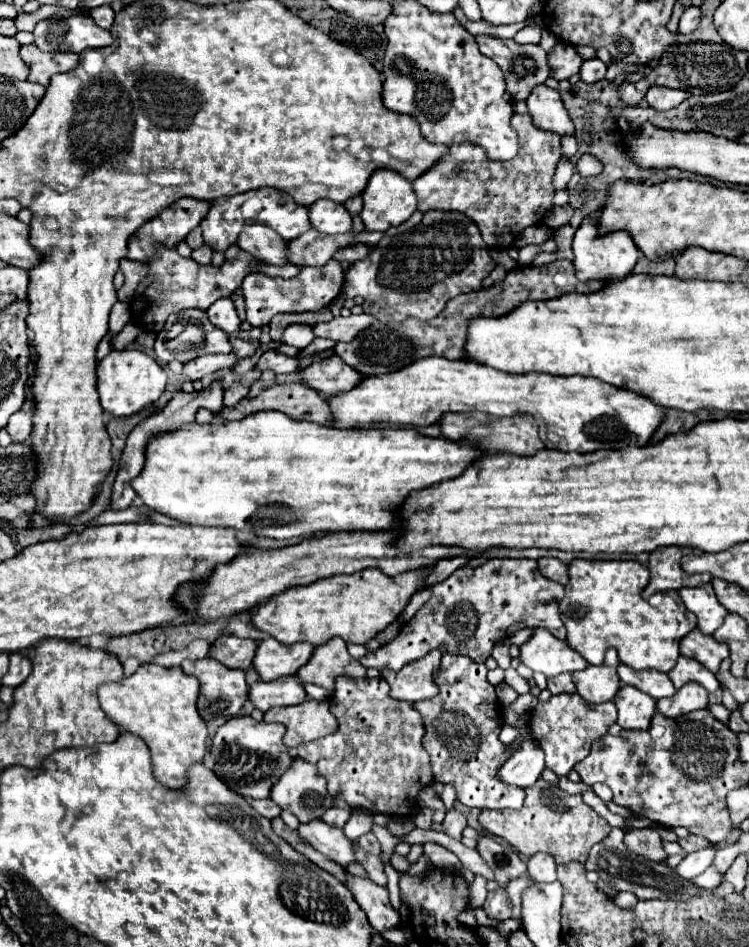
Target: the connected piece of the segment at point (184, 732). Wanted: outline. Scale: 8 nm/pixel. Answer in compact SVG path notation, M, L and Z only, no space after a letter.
M157 663L141 665L131 677L99 687L99 703L105 715L121 729L137 733L153 753L153 775L169 787L179 789L187 781L187 769L203 761L207 751L207 727L197 713L199 681L181 671L181 667L161 667Z

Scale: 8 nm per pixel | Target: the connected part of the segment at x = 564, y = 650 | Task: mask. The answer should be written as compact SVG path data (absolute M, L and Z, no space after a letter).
M533 629L529 641L521 645L519 661L545 677L573 673L589 665L577 651L571 651L565 641L559 641L547 629Z

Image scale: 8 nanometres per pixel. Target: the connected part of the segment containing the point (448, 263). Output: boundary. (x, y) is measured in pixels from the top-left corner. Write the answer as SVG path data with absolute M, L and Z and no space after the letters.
M457 219L457 221L441 221L431 225L417 225L415 229L395 235L395 237L383 237L365 259L351 265L351 269L345 273L343 283L343 295L355 297L361 295L365 299L363 311L371 315L387 317L389 321L405 321L407 317L415 317L421 321L437 317L445 303L461 293L479 291L483 285L481 281L497 267L497 263L489 255L489 247L483 243L481 233L477 225L469 219Z

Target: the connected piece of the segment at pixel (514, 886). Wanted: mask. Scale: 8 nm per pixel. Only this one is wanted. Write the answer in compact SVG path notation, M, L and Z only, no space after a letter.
M523 875L519 879L513 879L507 885L507 893L511 895L511 905L513 905L513 913L511 913L513 919L521 919L521 895L529 885L533 885L533 879L529 879L527 875Z

